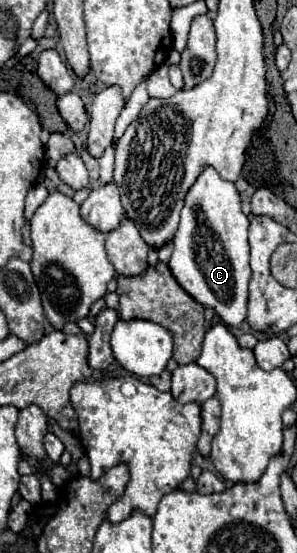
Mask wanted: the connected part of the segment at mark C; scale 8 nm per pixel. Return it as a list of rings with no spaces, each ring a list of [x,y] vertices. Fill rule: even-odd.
[[[204,167],[186,193],[168,265],[176,281],[204,307],[212,307],[226,325],[236,327],[246,319],[250,281],[248,217],[240,209],[234,183],[222,179],[214,167]]]

